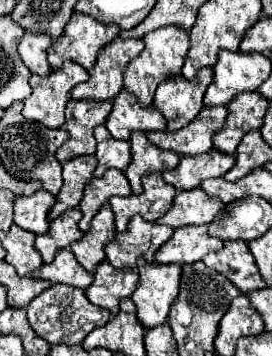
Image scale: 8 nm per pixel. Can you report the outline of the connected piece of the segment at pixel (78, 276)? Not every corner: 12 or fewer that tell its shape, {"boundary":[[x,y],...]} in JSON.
{"boundary":[[65,249],[53,263],[31,273],[35,279],[87,289],[87,273]]}

